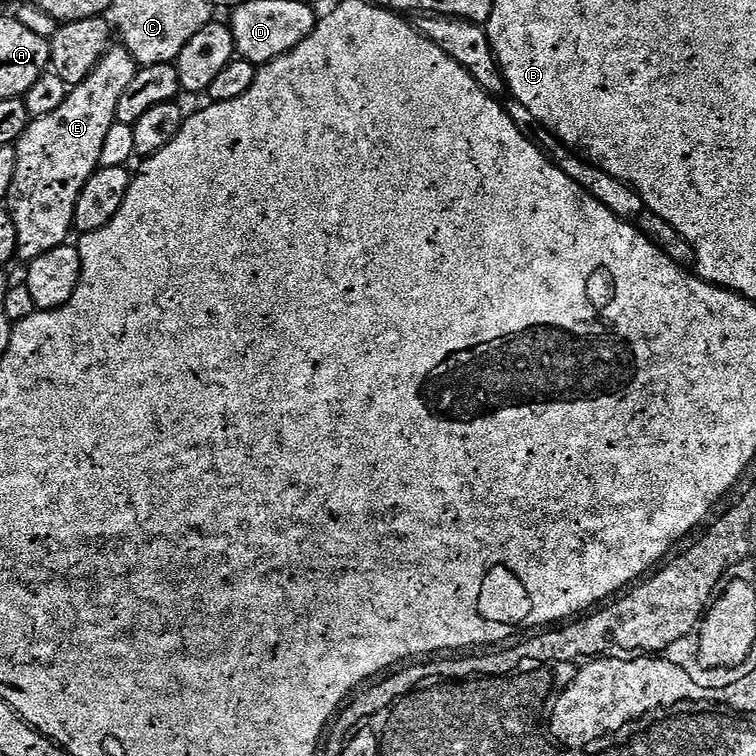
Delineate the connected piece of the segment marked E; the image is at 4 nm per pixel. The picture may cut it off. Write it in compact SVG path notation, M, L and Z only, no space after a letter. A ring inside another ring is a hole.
M123 46L109 48L100 64L81 84L69 91L58 110L37 116L14 147L17 169L6 199L16 227L16 255L27 262L69 243L76 223L78 198L86 182L101 167L106 134L116 124L118 101L134 78L138 65Z

